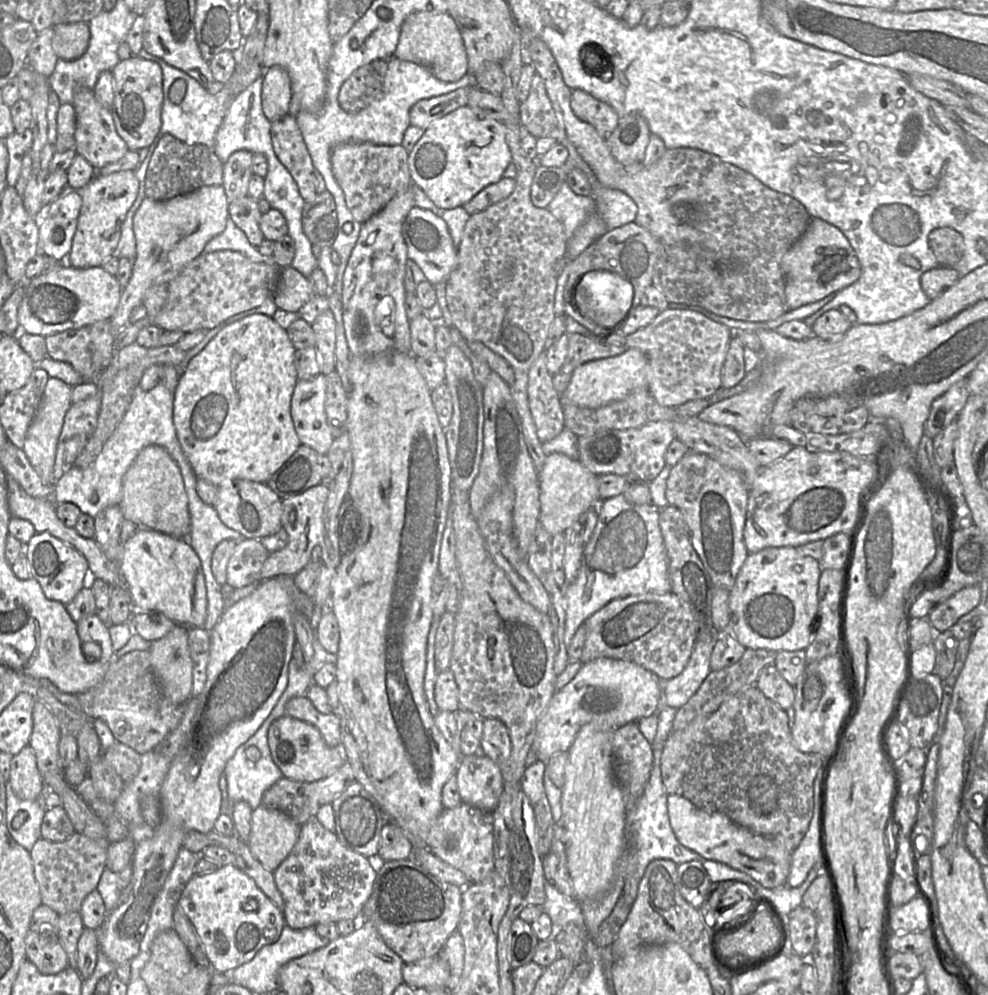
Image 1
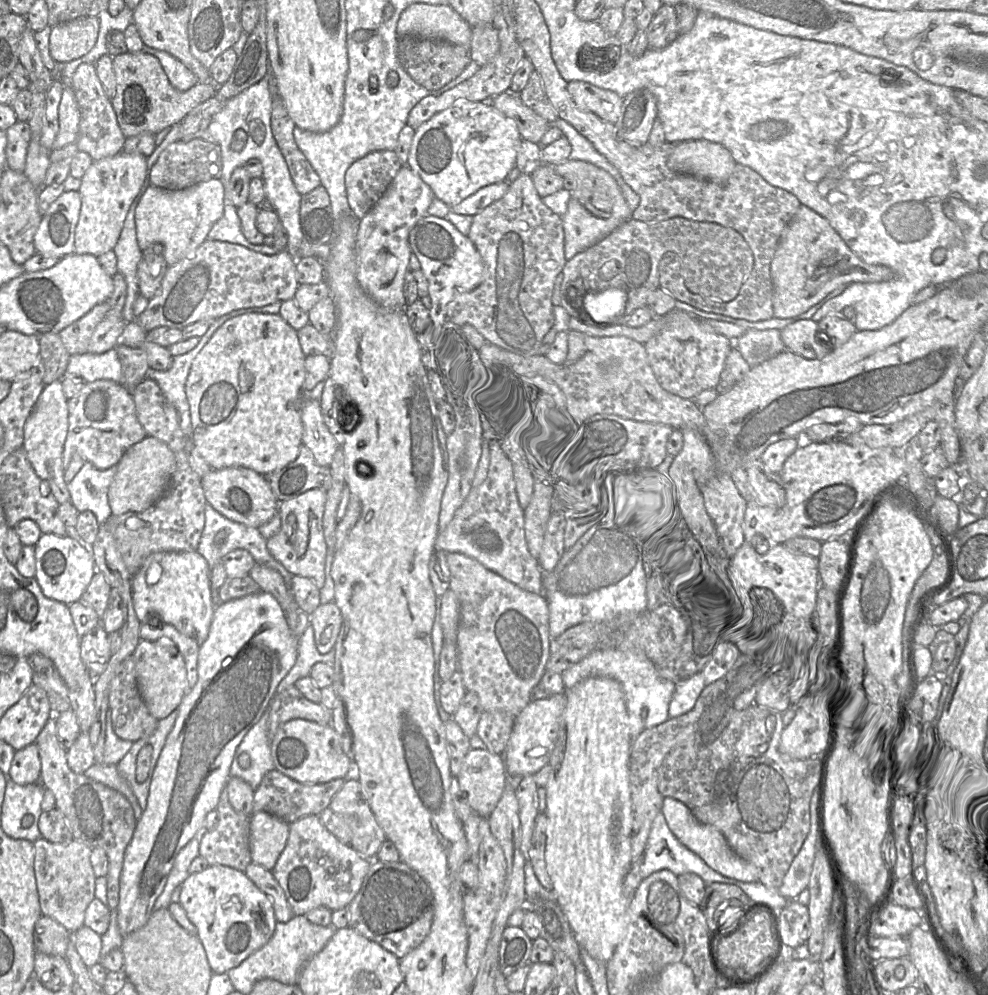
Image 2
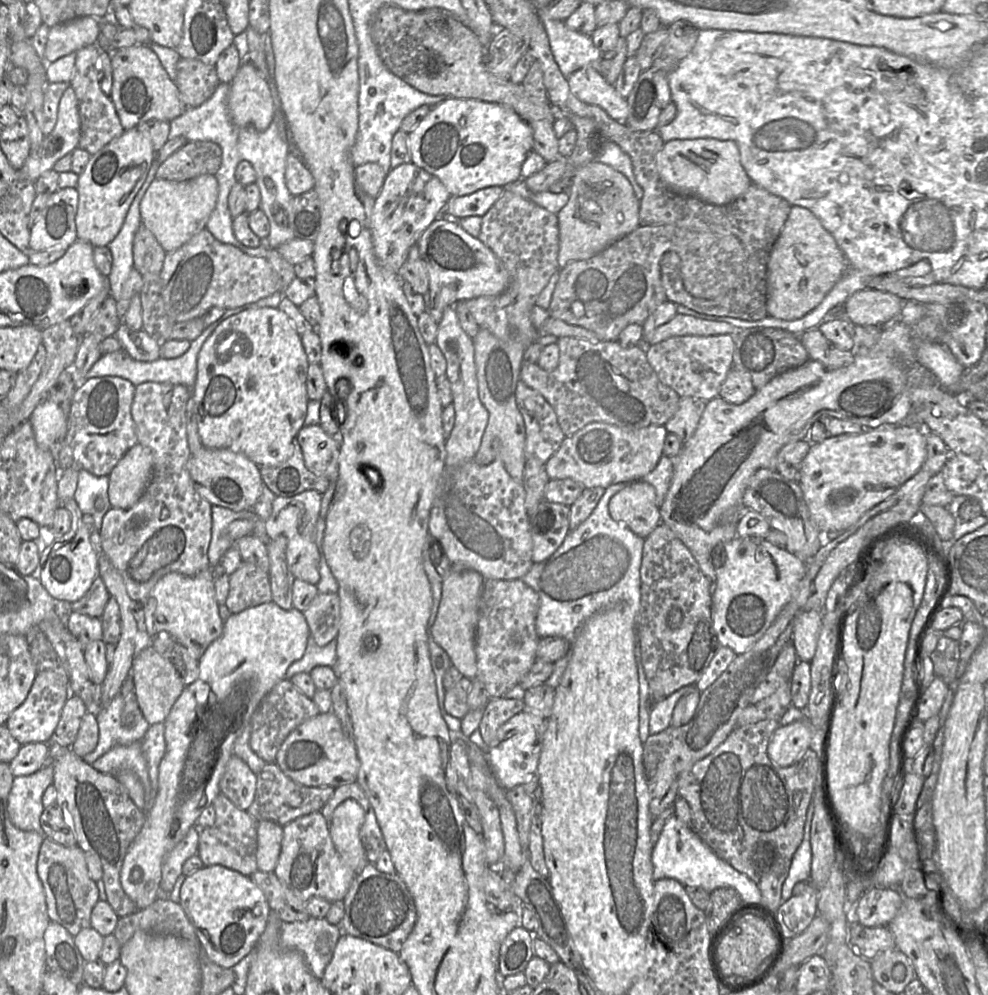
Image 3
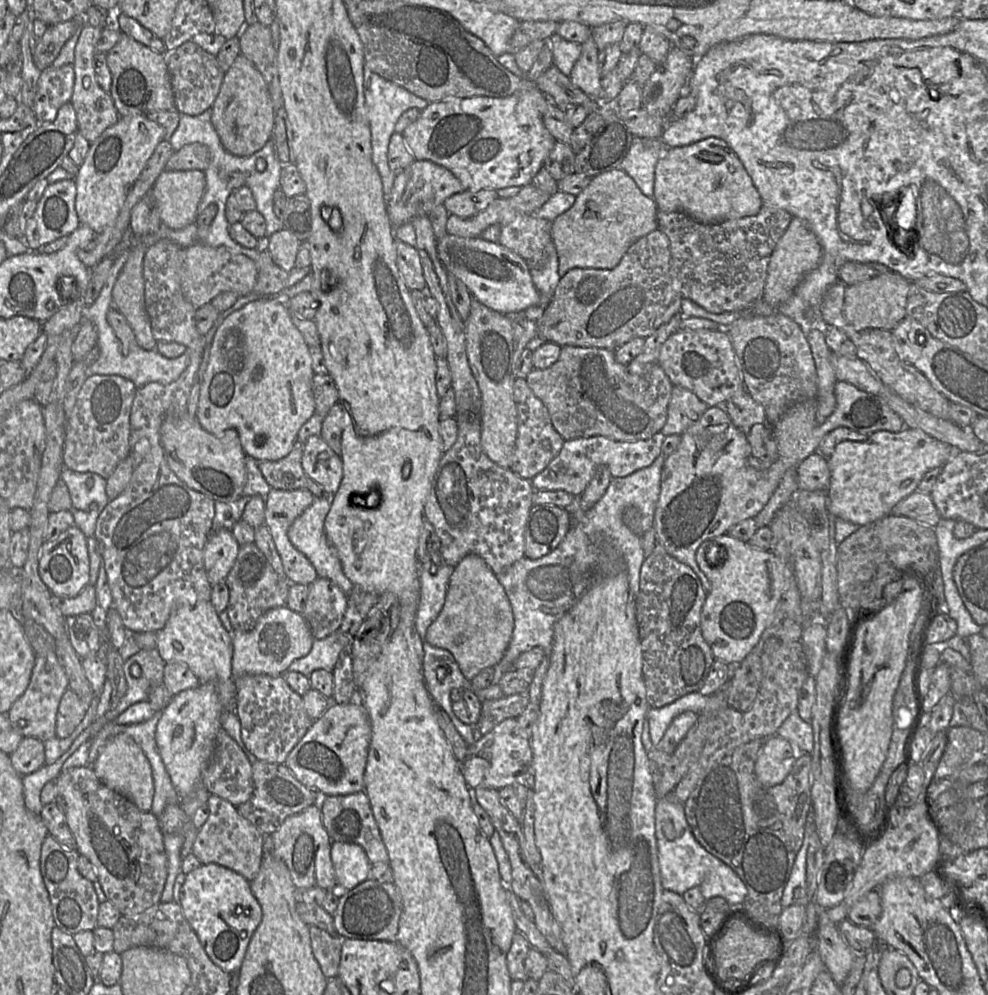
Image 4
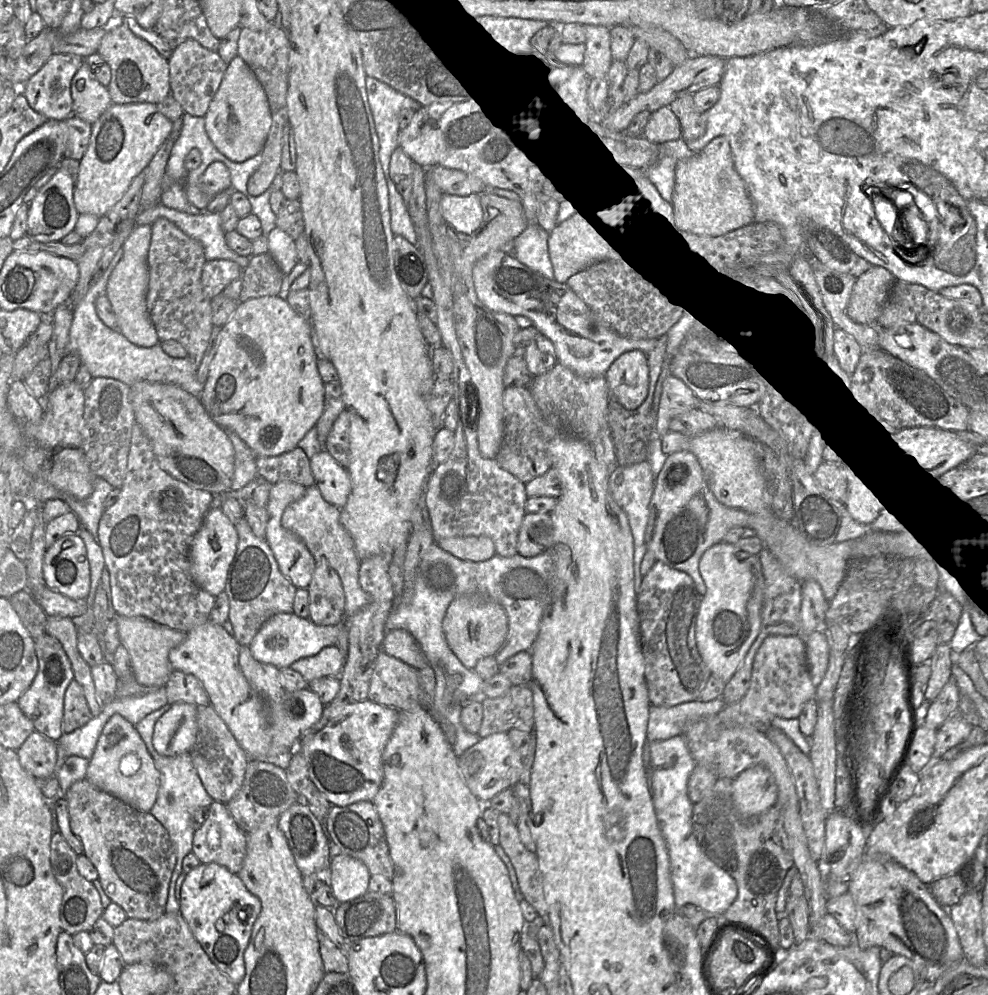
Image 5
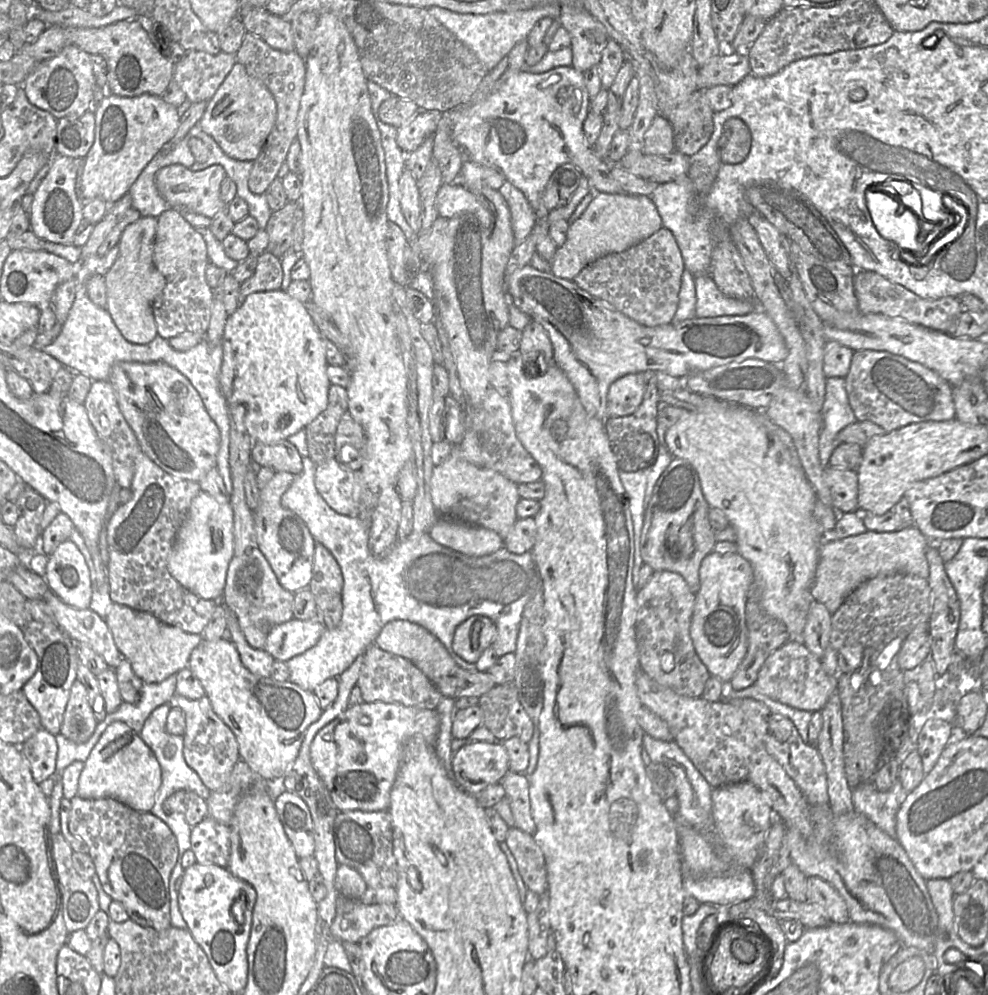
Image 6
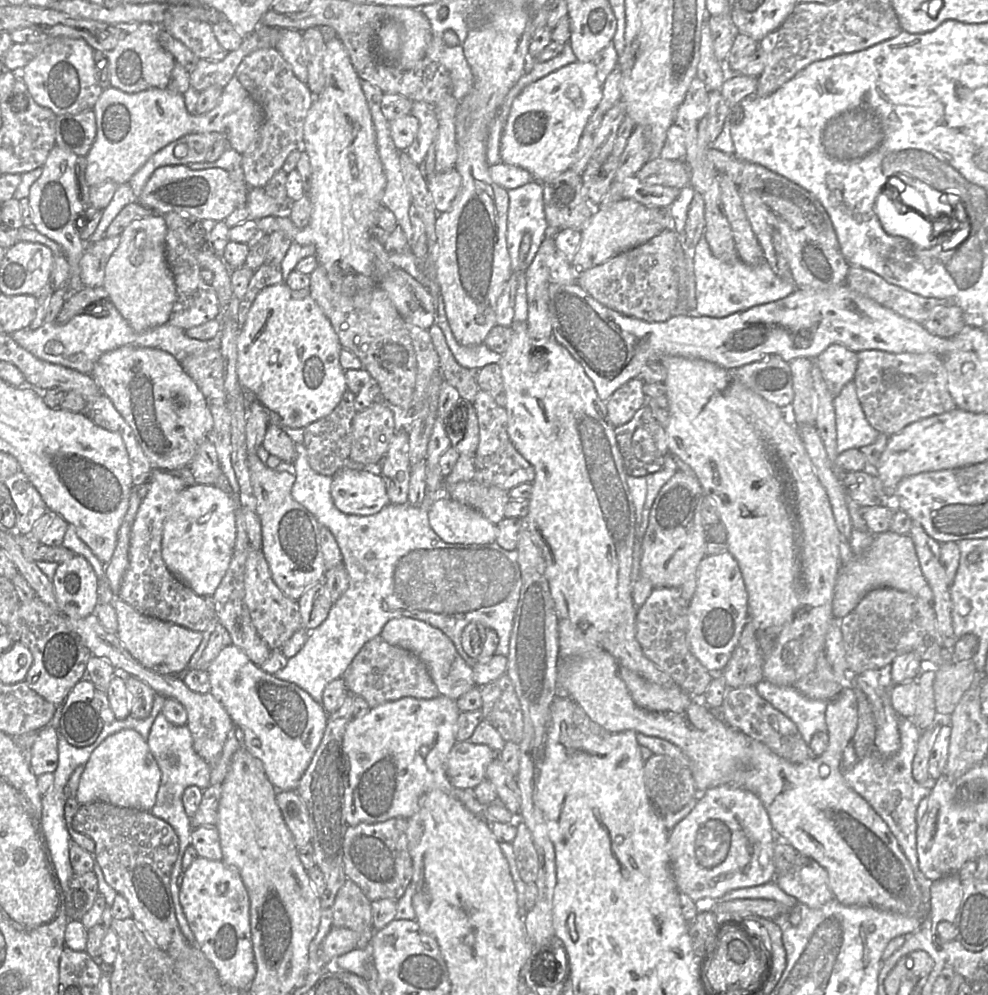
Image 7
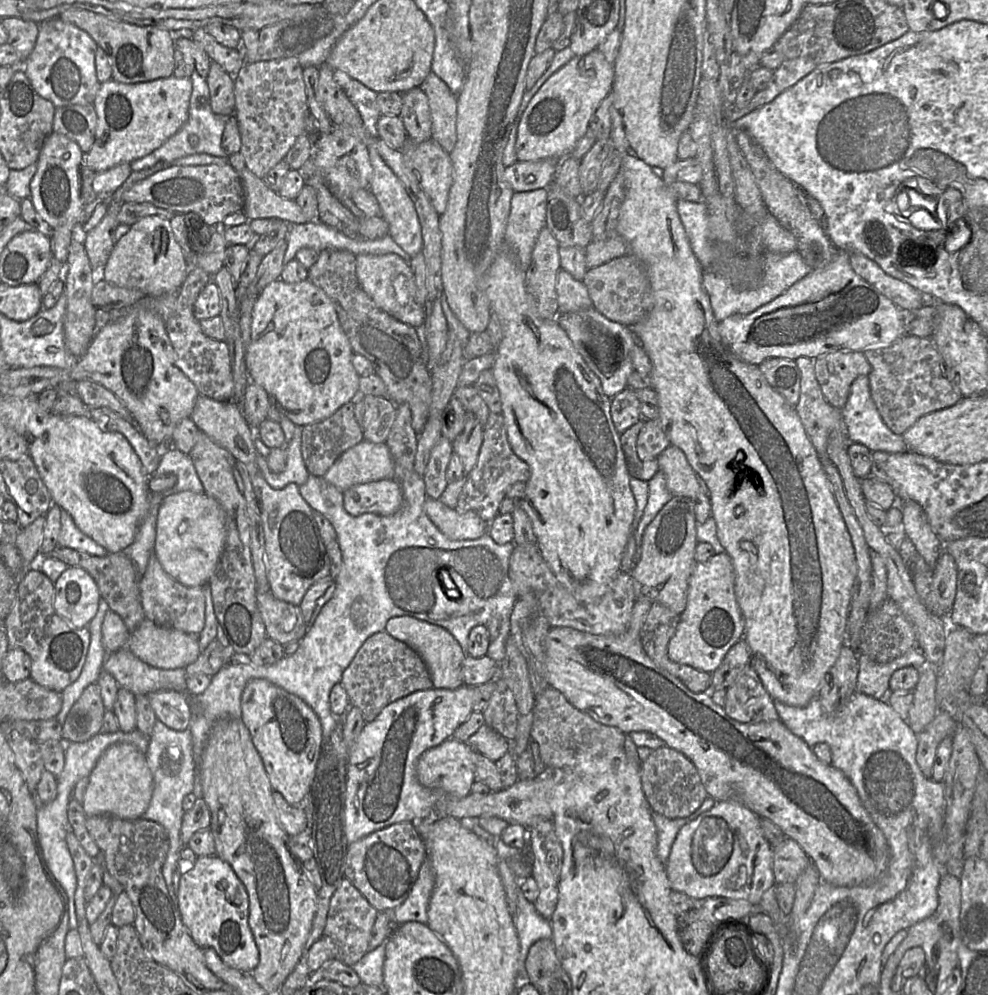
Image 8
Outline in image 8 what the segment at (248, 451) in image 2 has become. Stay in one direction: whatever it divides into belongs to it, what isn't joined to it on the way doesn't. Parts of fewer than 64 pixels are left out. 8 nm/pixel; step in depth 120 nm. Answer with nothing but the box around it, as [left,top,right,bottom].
[244,279,360,426]

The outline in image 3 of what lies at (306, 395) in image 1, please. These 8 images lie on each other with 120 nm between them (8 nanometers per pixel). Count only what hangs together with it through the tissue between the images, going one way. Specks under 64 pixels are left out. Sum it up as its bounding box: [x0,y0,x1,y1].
[296,425,340,479]

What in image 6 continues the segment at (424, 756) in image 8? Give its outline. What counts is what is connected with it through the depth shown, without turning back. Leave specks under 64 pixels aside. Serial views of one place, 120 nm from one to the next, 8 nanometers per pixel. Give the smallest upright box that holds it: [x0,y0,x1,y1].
[452,741,509,796]

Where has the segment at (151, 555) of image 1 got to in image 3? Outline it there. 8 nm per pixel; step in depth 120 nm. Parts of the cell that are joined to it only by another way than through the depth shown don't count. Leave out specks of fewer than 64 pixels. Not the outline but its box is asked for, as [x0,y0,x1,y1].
[144,568,223,660]

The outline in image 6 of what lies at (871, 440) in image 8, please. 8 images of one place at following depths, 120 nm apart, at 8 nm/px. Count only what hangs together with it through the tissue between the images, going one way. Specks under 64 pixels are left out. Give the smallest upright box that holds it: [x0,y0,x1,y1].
[819,377,857,467]

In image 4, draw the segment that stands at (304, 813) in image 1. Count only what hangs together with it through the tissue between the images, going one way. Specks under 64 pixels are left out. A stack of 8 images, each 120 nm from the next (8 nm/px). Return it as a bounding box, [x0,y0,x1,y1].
[236,760,320,836]

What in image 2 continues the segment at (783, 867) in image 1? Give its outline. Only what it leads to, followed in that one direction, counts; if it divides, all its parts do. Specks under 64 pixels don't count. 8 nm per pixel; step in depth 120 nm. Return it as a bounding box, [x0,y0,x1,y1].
[662,797,759,882]

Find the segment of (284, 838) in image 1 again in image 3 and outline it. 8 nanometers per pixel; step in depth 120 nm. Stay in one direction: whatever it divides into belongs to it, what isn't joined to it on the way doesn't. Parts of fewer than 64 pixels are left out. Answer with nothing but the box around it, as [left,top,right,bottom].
[257,820,283,872]

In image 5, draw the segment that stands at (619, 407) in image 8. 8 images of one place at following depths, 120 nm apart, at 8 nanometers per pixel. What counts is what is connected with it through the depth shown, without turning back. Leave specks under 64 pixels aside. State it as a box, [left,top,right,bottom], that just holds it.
[605,350,649,411]

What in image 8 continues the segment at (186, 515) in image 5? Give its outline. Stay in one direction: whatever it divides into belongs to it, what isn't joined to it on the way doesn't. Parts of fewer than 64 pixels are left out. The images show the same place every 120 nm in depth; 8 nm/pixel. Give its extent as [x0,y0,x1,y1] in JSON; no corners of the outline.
[139,553,205,635]

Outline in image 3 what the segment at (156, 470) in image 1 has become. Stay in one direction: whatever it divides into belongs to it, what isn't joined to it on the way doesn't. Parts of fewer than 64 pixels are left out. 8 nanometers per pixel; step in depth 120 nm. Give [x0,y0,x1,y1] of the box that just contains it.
[108,443,153,509]

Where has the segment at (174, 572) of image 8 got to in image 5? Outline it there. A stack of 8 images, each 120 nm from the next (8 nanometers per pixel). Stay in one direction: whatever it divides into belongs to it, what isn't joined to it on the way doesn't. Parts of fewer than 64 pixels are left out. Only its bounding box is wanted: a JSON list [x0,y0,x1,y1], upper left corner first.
[190,505,238,597]

